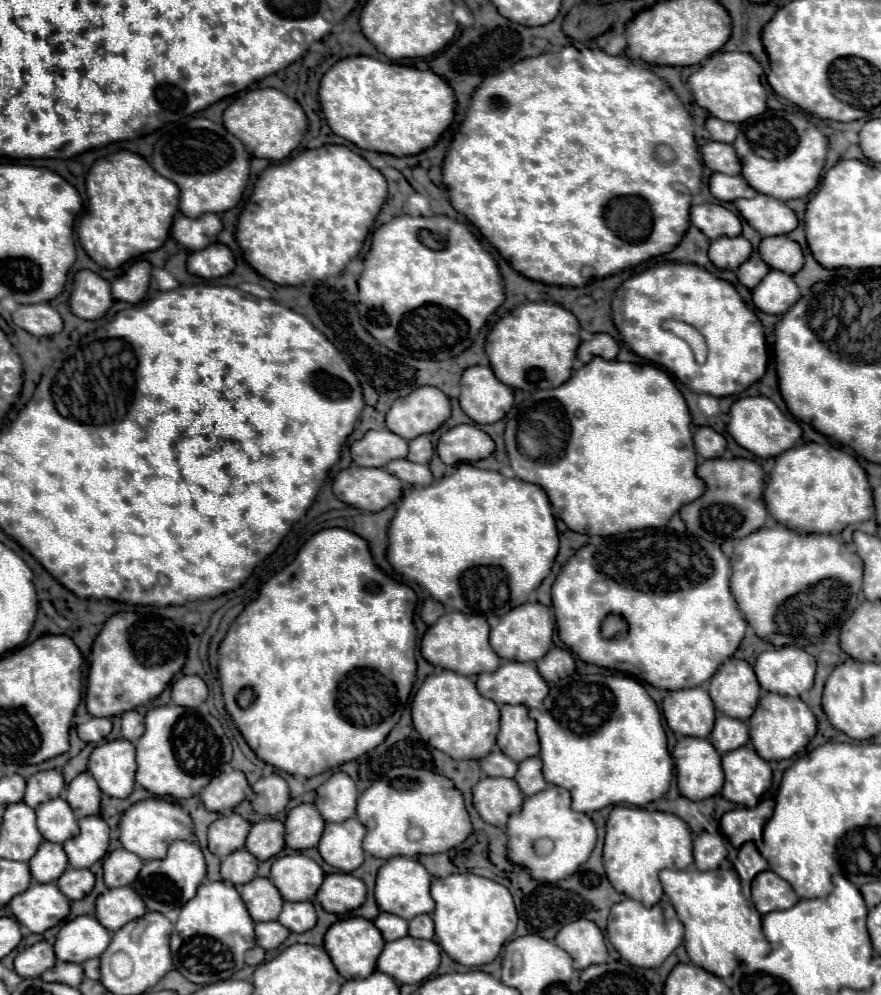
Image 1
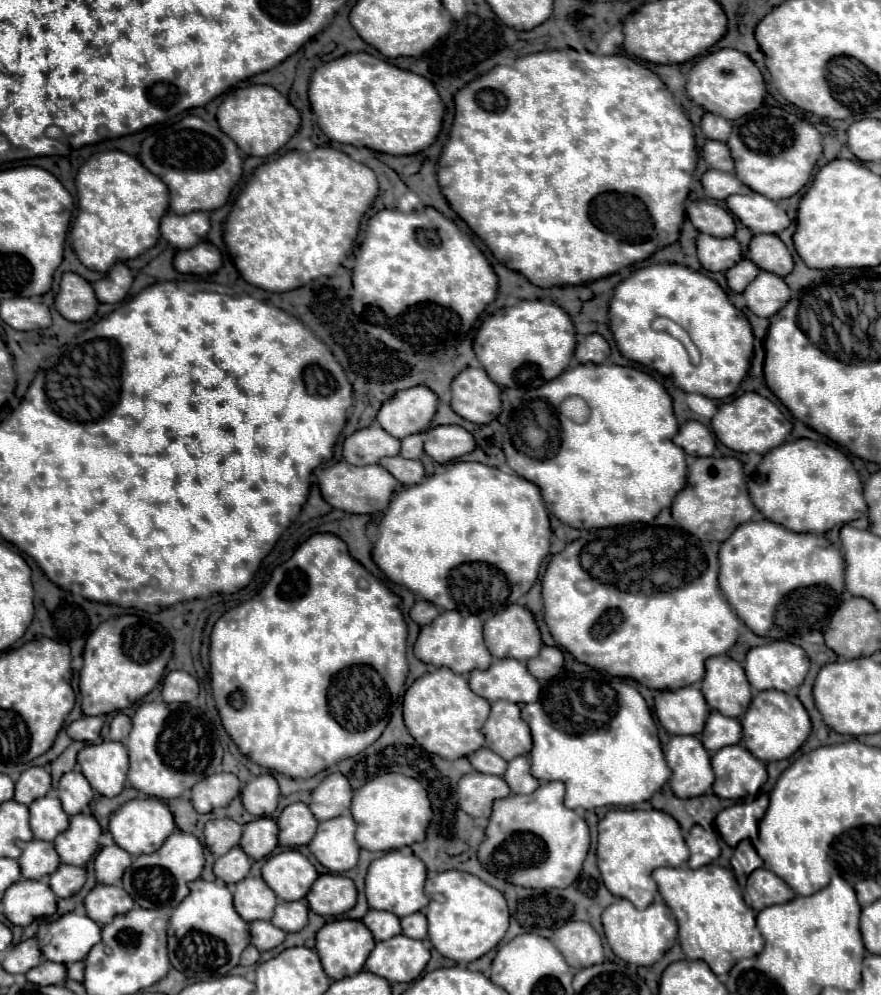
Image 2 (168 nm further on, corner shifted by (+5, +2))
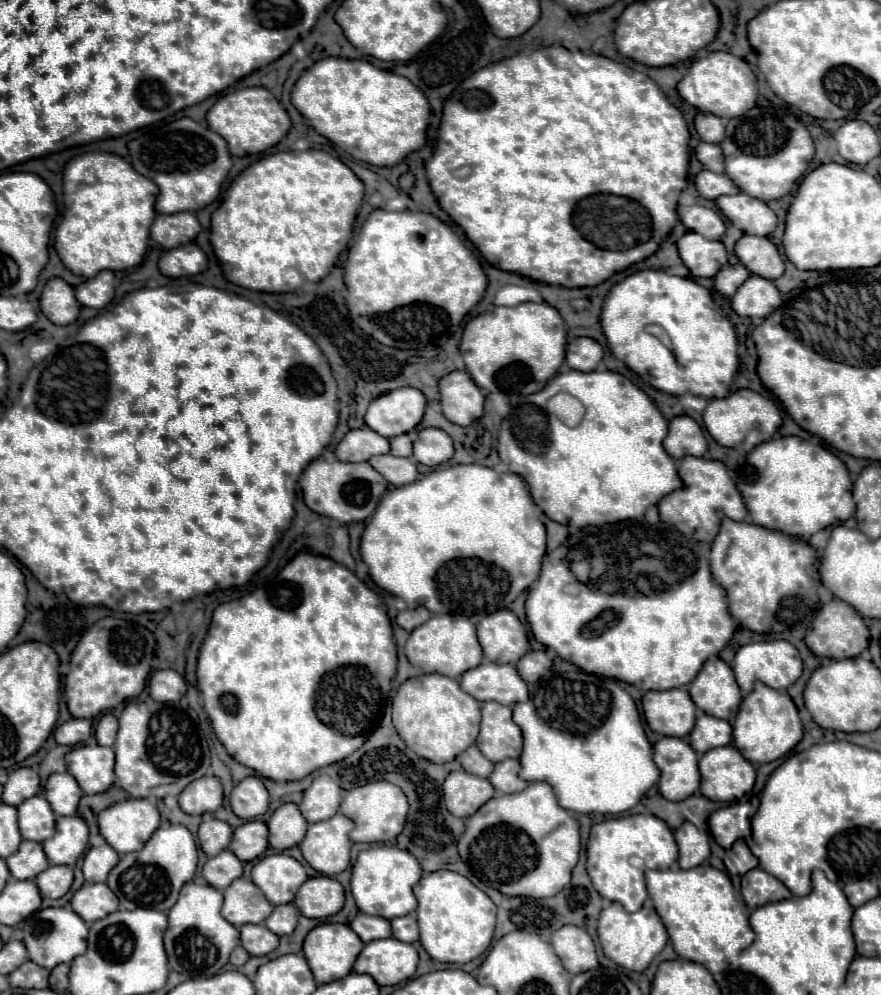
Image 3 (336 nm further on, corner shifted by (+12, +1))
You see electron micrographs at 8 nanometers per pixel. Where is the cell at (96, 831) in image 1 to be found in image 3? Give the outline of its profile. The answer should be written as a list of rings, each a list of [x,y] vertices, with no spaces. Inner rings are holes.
[[[62,816],[56,820],[56,832],[44,844],[50,864],[74,866],[88,846],[88,826],[80,816]]]

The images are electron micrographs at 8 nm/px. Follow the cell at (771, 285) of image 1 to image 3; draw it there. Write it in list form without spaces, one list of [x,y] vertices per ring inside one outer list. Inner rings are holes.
[[[750,276],[732,296],[732,310],[748,318],[766,318],[780,304],[782,298],[776,286],[760,276]]]

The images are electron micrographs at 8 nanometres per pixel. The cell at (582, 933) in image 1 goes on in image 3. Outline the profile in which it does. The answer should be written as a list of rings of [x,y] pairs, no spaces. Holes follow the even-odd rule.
[[[562,926],[552,934],[550,944],[570,974],[580,974],[598,966],[590,934],[578,926]]]

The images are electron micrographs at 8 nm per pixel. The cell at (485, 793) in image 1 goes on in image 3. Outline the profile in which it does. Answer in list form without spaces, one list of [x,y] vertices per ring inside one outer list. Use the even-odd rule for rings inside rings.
[[[464,770],[450,772],[444,780],[442,790],[446,808],[458,818],[472,816],[482,804],[486,804],[486,800],[494,796],[494,788],[488,780]]]

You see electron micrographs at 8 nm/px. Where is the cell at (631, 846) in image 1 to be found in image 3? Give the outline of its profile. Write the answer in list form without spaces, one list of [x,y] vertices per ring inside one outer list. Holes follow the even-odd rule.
[[[632,814],[624,818],[612,818],[600,824],[594,824],[590,830],[590,840],[586,846],[586,870],[588,876],[598,888],[602,898],[620,902],[626,912],[636,912],[646,900],[644,872],[632,866],[630,858],[642,858],[650,868],[670,868],[678,858],[678,846],[674,842],[672,830],[660,818],[652,814]]]

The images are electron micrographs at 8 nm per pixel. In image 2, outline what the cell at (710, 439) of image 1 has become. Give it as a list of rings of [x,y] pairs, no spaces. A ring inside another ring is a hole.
[[[687,421],[673,441],[693,457],[709,457],[715,451],[713,433],[699,421]]]

